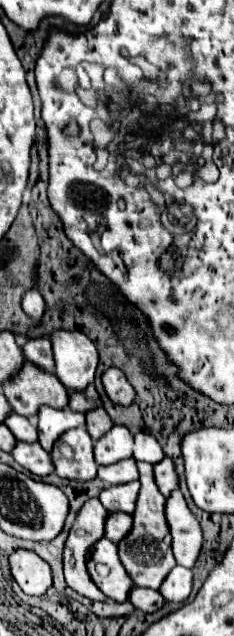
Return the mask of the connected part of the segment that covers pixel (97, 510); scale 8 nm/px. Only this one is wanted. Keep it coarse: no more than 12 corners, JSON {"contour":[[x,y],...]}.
{"contour":[[98,499],[80,509],[64,549],[68,587],[94,601],[108,599],[86,569],[104,537],[108,511]]}

